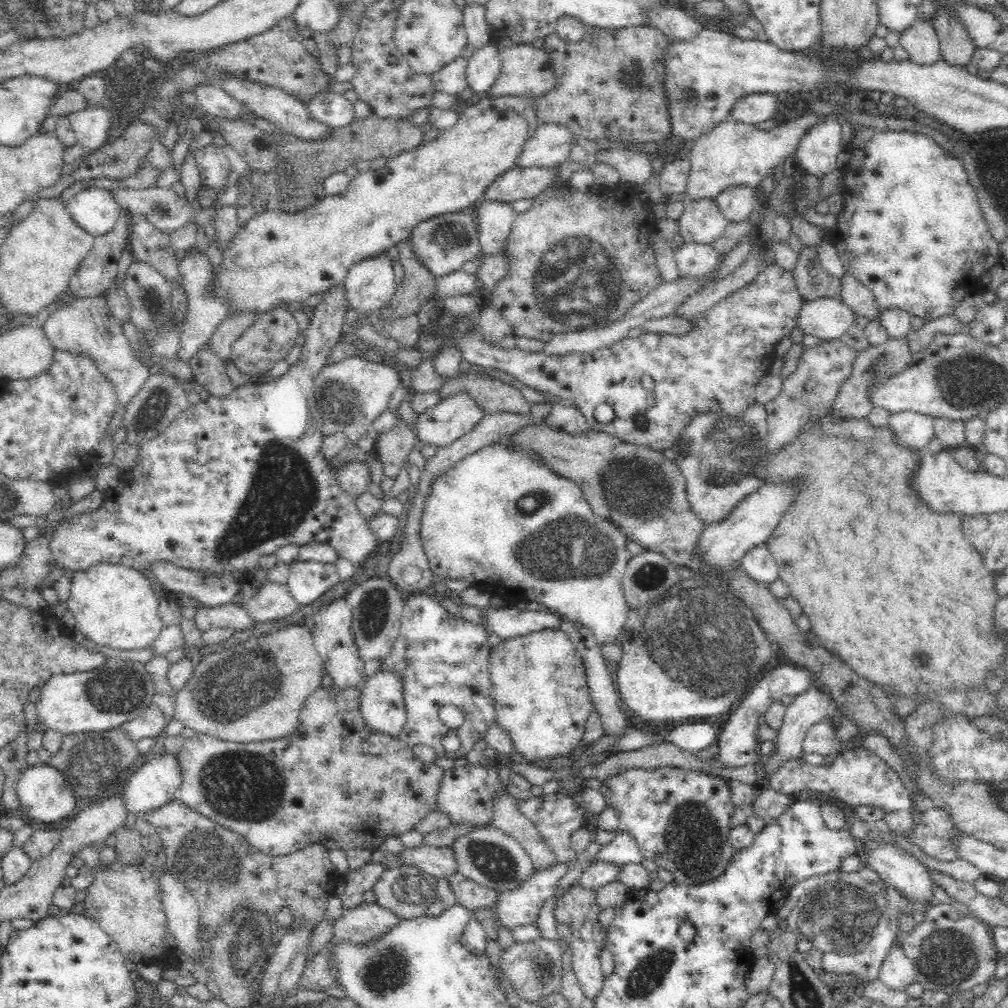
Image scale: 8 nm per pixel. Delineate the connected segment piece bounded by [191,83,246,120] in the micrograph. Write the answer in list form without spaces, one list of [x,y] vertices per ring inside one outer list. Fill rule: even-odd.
[[[200,83],[191,92],[196,96],[196,106],[217,118],[241,120],[239,116],[246,111],[246,107],[214,84]]]

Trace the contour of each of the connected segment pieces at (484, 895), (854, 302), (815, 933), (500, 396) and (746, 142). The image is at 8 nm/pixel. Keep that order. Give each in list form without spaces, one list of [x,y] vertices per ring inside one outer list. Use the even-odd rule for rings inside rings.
[[[458,871],[442,876],[440,880],[447,882],[450,890],[455,894],[457,903],[469,911],[480,907],[492,907],[497,902],[496,890],[478,884],[459,874]]]
[[[844,273],[841,280],[841,293],[844,303],[850,306],[857,314],[867,316],[869,320],[876,319],[879,314],[877,302],[872,291],[868,290],[854,275]]]
[[[844,881],[825,883],[809,891],[788,916],[789,931],[797,940],[807,940],[823,953],[836,951],[848,954],[861,950],[871,940],[873,928],[881,918],[874,895]]]
[[[465,373],[450,377],[435,392],[440,400],[459,393],[466,393],[468,397],[474,399],[485,415],[494,414],[494,412],[524,414],[529,411],[529,402],[519,390],[508,383],[486,375]]]
[[[806,112],[788,124],[770,131],[762,131],[757,130],[754,125],[735,120],[731,115],[712,132],[694,140],[688,158],[691,172],[683,194],[688,201],[694,201],[704,198],[715,199],[728,186],[758,188],[775,165],[784,163],[787,157],[795,154],[800,138],[806,134],[810,126],[814,126],[822,118],[826,116]]]

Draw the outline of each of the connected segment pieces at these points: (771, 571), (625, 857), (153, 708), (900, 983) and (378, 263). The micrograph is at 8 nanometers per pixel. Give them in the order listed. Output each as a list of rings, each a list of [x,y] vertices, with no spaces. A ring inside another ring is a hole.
[[[766,543],[752,547],[744,555],[741,565],[759,583],[771,583],[779,577],[778,562]]]
[[[618,829],[616,835],[595,854],[594,863],[607,862],[608,864],[638,863],[644,859],[634,835],[626,829]]]
[[[150,703],[133,720],[122,724],[122,728],[134,743],[138,743],[142,738],[154,738],[160,735],[167,726],[166,716],[155,703]]]
[[[895,937],[882,961],[879,979],[888,987],[904,989],[915,981],[916,967],[902,946],[903,944]]]
[[[384,252],[365,262],[353,265],[341,282],[347,305],[360,315],[375,315],[392,298],[396,288],[394,272],[391,266],[392,252]]]

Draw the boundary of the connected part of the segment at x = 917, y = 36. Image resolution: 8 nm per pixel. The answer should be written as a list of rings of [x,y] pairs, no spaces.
[[[918,17],[899,36],[899,42],[906,49],[908,56],[916,63],[933,63],[942,59],[940,39],[928,17]]]

